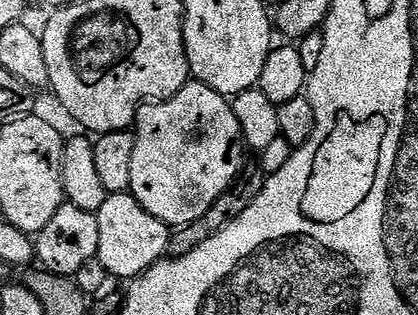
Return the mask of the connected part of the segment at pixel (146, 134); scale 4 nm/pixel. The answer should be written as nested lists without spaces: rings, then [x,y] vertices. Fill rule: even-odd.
[[[188,81],[169,99],[151,101],[139,108],[133,124],[133,181],[130,194],[168,228],[178,229],[196,223],[224,193],[232,190],[233,182],[243,167],[245,144],[241,125],[228,96],[217,93],[209,85]]]

